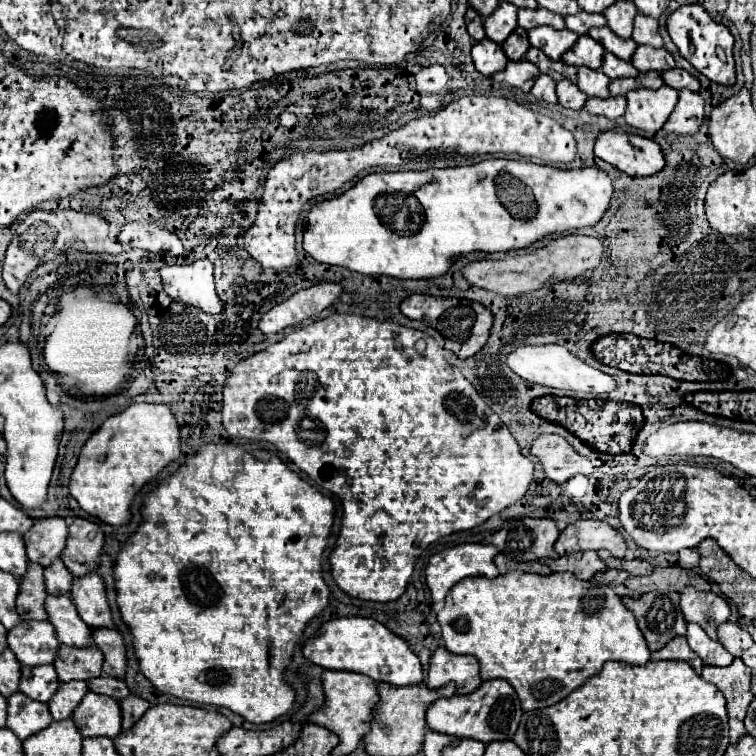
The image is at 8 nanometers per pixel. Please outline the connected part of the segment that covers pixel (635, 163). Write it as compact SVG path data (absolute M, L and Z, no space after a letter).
M600 133L594 145L596 157L612 163L632 177L648 177L664 167L664 155L656 141L634 133Z

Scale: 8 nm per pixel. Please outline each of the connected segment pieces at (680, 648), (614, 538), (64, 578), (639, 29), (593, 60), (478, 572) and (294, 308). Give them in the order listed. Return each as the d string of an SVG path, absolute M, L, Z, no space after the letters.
M674 637L660 651L652 653L652 661L660 661L660 659L680 659L680 661L690 663L696 673L702 671L702 659L688 647L684 637Z
M578 519L560 533L554 549L558 555L588 551L588 549L592 551L608 549L614 557L622 559L622 537L606 521Z
M54 559L54 563L50 563L50 567L44 567L44 579L46 579L46 593L50 593L50 595L68 595L70 593L72 575L60 559Z
M642 13L636 15L634 19L634 33L632 39L638 45L652 45L652 47L662 47L662 37L658 33L658 21L650 19Z
M582 35L574 43L574 47L570 47L570 51L566 51L562 55L562 61L568 65L574 65L574 67L584 65L588 69L600 69L602 57L604 57L604 47L598 41L590 39L588 35Z
M464 543L432 555L426 567L426 585L432 599L436 603L444 601L446 593L466 577L496 577L496 553L494 545Z
M318 283L310 289L302 289L294 293L284 303L276 305L260 319L262 333L278 333L290 325L298 325L304 319L316 317L322 309L330 307L342 293L342 287L336 283Z

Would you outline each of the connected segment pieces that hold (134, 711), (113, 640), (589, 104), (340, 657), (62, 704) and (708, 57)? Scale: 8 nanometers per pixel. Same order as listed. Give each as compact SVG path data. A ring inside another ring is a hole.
M128 695L126 699L118 701L120 711L122 711L122 731L128 731L150 707L150 703L138 695Z
M98 627L92 631L92 641L104 653L102 671L108 677L120 677L122 679L126 673L126 651L124 651L122 635L116 629Z
M616 95L616 97L588 97L586 101L586 111L594 113L594 115L604 115L608 119L618 119L624 115L626 111L626 97L624 95Z
M340 617L324 623L320 633L304 643L302 655L322 669L362 673L372 677L376 683L386 681L390 685L416 685L424 681L420 659L410 651L408 643L374 619Z
M82 681L60 683L56 695L48 701L50 715L52 715L56 721L70 719L72 711L78 707L78 703L82 701L82 697L84 697L86 693L88 693L88 687L86 687L86 683L82 683Z
M682 5L678 7L666 21L666 27L670 29L670 37L678 41L678 45L684 45L684 49L680 49L680 53L690 53L686 59L702 73L706 75L710 81L720 83L720 85L734 85L736 81L736 73L734 73L734 59L732 59L732 33L728 31L726 25L716 23L702 5ZM676 31L676 35L674 35ZM692 45L692 47L690 47ZM694 49L694 51L692 51Z

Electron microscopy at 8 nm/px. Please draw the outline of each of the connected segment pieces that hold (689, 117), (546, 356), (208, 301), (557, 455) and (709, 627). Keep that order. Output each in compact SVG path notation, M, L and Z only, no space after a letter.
M678 91L680 99L664 123L664 131L668 133L686 133L692 135L700 129L704 121L704 99L694 91Z
M526 345L518 347L506 355L506 365L522 379L554 389L572 389L572 391L588 391L588 393L606 393L616 389L614 377L586 365L576 355L572 355L562 345Z
M200 259L186 265L164 265L160 267L160 277L164 291L172 299L180 299L210 315L218 315L222 313L224 305L216 295L212 271L212 263L208 259Z
M540 435L532 443L530 453L540 459L546 477L556 485L562 485L576 475L588 477L594 473L592 463L578 455L574 447L560 435Z
M694 587L680 591L680 609L688 623L698 623L710 639L716 639L716 627L726 623L730 607L726 599L708 591L696 591Z

